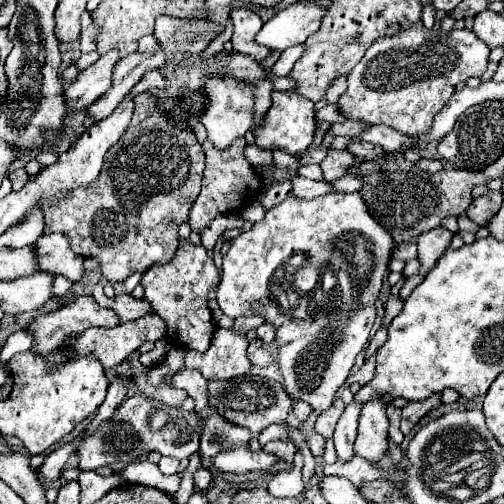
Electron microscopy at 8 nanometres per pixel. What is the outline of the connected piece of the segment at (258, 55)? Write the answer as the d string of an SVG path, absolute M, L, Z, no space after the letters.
M234 8L230 12L232 24L234 24L234 34L232 34L232 50L240 52L240 54L248 54L250 58L254 58L256 62L264 60L270 52L268 48L262 48L260 44L254 42L254 36L260 32L262 28L262 20L258 14L254 14L248 8Z

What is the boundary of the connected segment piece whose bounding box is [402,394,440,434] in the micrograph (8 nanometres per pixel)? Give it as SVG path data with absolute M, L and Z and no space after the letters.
M434 394L434 396L430 396L430 398L426 398L426 400L418 400L418 402L408 402L404 408L402 408L402 432L404 434L408 434L412 428L414 428L414 424L424 416L424 414L428 414L432 408L436 408L436 406L440 406L440 394Z

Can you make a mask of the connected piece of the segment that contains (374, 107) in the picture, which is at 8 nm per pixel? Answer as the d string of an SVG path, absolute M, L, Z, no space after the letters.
M422 24L400 26L392 36L378 38L350 70L348 88L338 106L346 118L386 124L410 136L428 134L434 116L450 100L454 88L470 76L482 76L490 48L470 30L436 32Z

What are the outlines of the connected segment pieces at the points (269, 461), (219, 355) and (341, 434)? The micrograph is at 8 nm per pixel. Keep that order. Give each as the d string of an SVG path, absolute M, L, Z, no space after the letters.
M234 446L230 450L222 450L212 458L212 466L220 472L234 472L244 474L252 470L266 470L270 468L278 458L274 454L266 454L264 450L252 452L246 446Z
M218 328L212 340L212 348L204 354L186 352L184 368L196 368L206 380L228 380L244 376L250 372L250 362L246 358L248 338L236 334L234 330Z
M352 402L350 406L346 406L342 418L338 420L338 426L334 432L334 446L340 462L348 462L350 458L354 458L354 440L358 430L360 408L362 408L360 402Z

